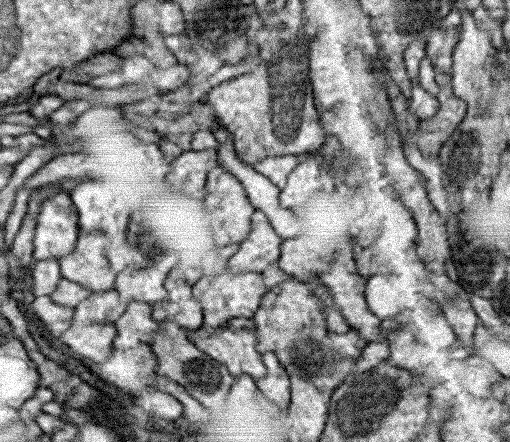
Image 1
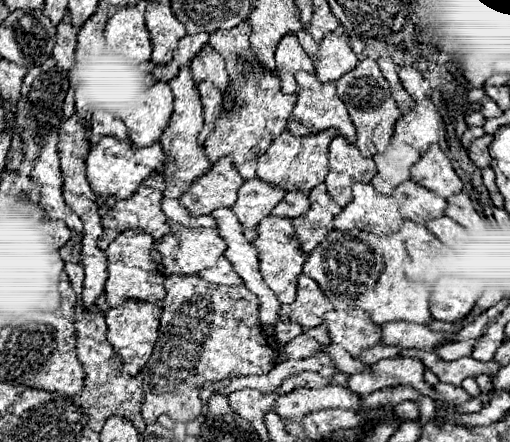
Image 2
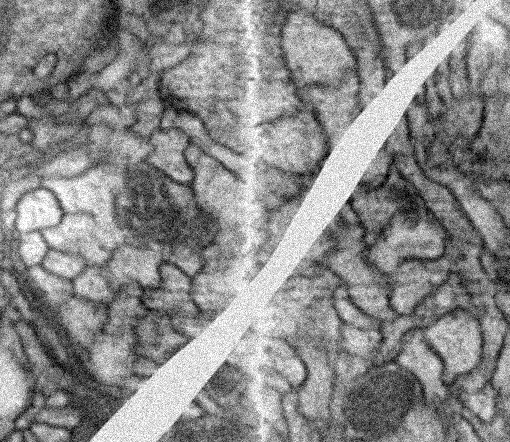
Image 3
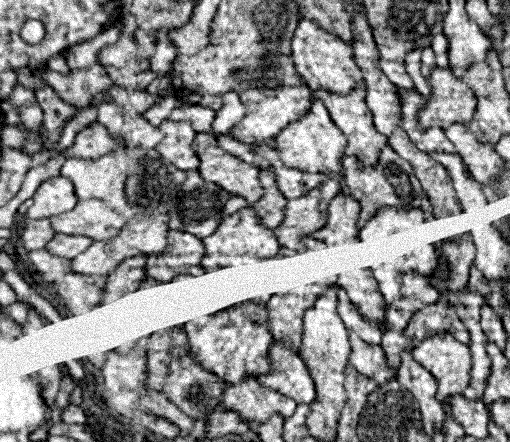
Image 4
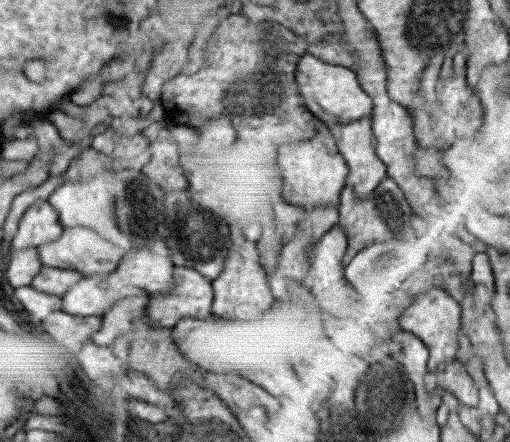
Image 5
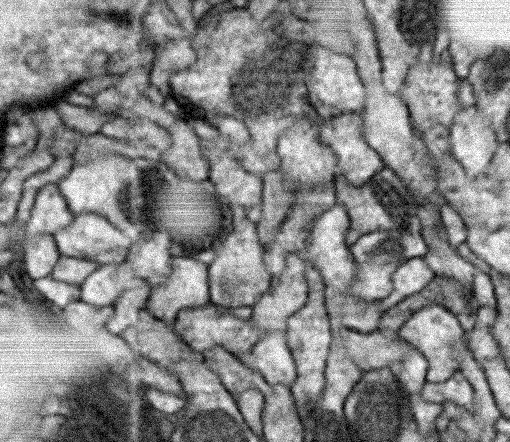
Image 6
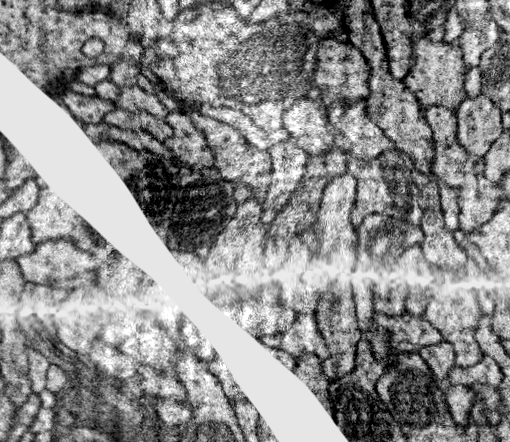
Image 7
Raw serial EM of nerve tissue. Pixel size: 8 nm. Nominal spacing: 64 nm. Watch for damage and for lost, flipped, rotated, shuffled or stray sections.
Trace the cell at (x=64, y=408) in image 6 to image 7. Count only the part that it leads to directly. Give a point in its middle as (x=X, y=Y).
(x=46, y=421)

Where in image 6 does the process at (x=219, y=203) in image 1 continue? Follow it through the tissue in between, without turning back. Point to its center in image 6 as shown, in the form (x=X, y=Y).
(x=239, y=188)

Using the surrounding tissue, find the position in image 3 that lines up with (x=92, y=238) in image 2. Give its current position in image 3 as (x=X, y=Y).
(x=410, y=162)

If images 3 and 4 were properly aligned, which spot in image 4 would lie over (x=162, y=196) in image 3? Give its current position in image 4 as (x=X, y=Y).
(x=169, y=181)

